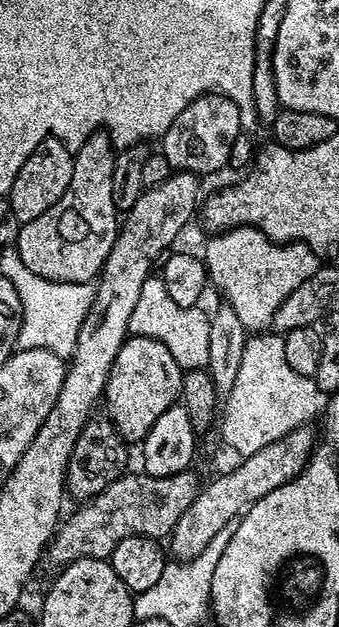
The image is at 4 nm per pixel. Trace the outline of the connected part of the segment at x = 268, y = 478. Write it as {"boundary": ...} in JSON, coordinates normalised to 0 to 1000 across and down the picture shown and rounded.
{"boundary":[[[914,678],[879,681],[826,703],[779,710],[779,716],[723,727],[711,742],[684,753],[634,756],[634,764],[611,777],[605,772],[587,781],[575,797],[519,831],[510,847],[496,855],[499,884],[525,895],[572,890],[673,831],[711,823],[729,809],[802,786],[802,780],[826,780],[826,774],[870,764],[932,719],[926,687],[917,681]]]}

